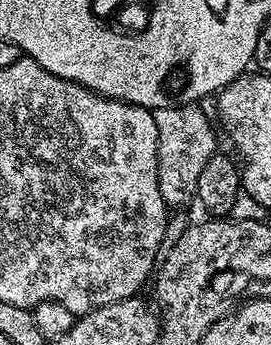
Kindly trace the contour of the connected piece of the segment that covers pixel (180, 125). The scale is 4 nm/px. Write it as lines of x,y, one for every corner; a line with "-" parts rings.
199,105
156,107
153,114
157,121
157,157
159,158
159,188
168,208
175,209
182,203
195,199
195,186
205,163
216,154
215,131

